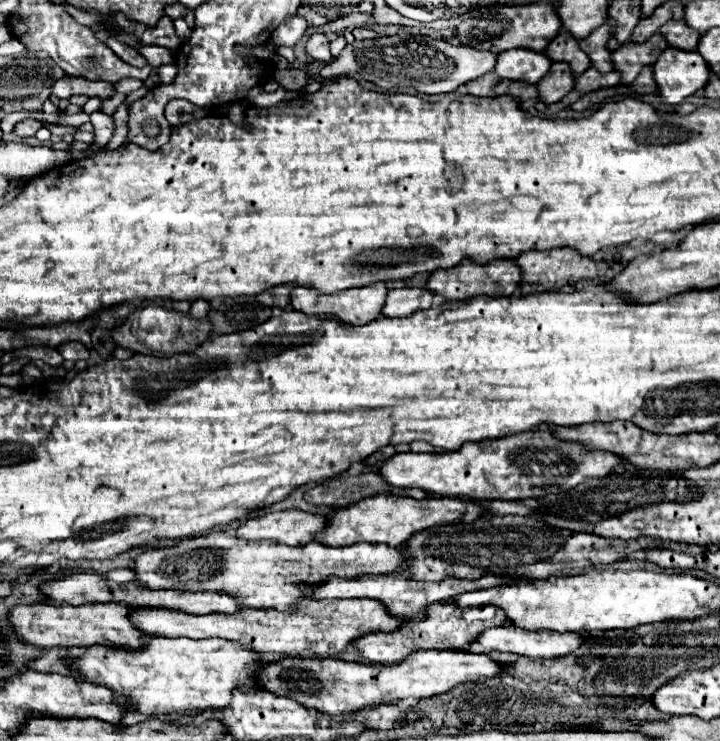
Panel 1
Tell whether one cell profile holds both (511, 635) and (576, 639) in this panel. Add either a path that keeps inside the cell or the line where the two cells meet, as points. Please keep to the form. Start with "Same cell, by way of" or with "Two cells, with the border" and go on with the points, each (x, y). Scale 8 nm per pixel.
Same cell, by way of (543, 647)

